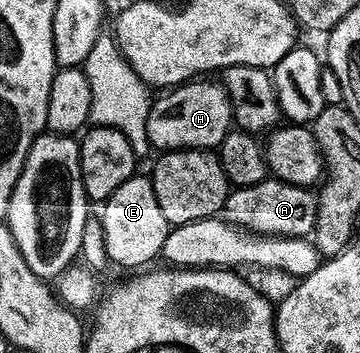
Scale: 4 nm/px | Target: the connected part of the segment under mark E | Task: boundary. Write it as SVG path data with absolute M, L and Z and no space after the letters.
M135 175L124 183L120 183L120 187L116 187L116 191L112 191L109 199L101 202L100 209L102 209L102 245L106 248L107 255L116 264L130 269L126 271L138 271L149 266L151 264L149 261L154 256L157 258L161 254L172 227L168 223L168 219L164 219L164 215L160 212L160 203L156 200L156 191L152 187L149 176Z

